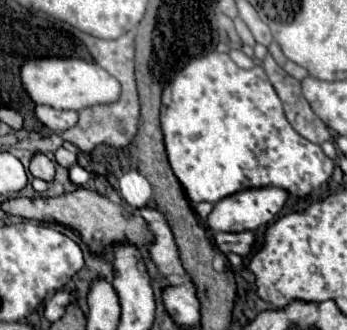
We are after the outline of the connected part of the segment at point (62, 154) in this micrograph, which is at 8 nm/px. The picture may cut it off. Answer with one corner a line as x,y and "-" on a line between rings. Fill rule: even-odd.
59,147
59,149
55,151
55,159
57,159
57,163
59,163
61,167
69,169
69,167
77,161
77,155
75,155
75,153
71,153
71,151
67,151
65,147

